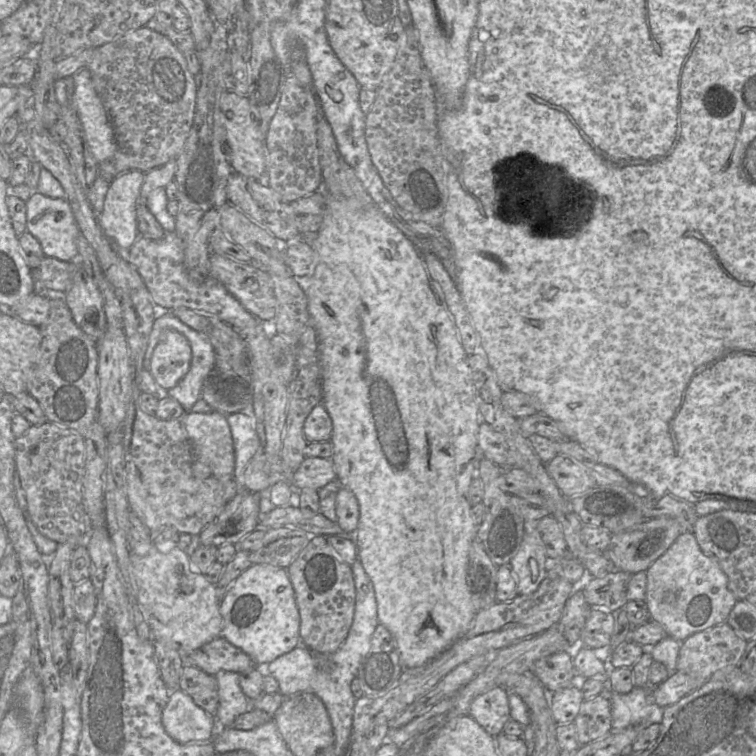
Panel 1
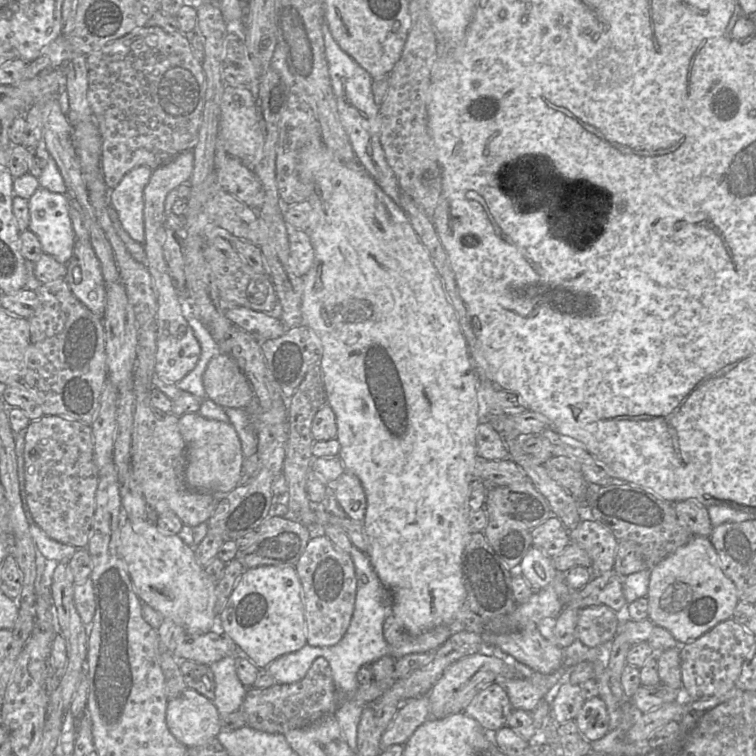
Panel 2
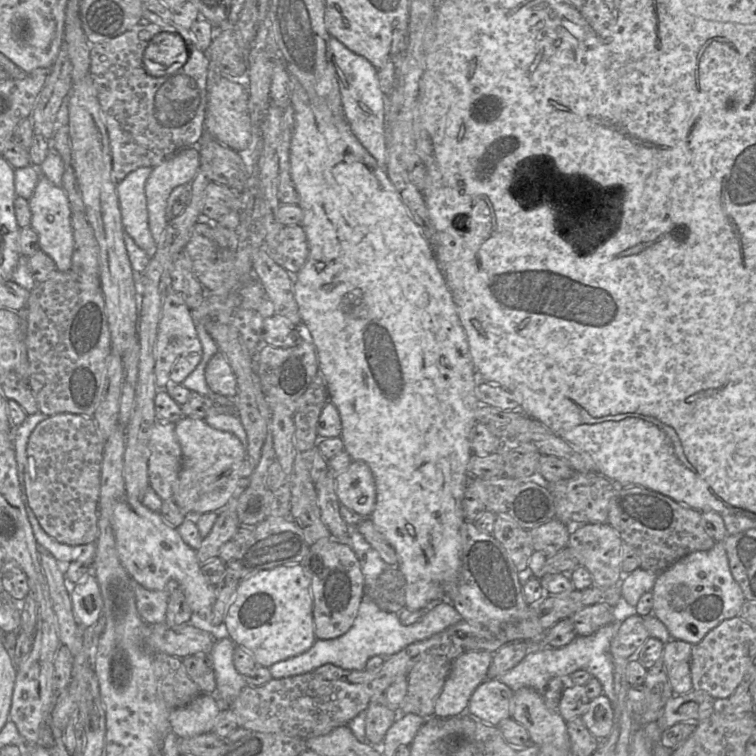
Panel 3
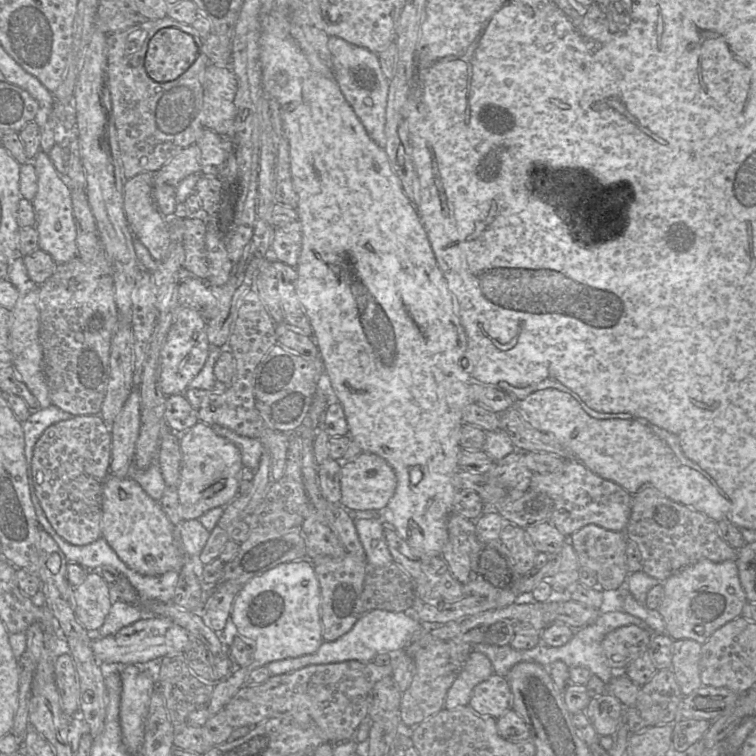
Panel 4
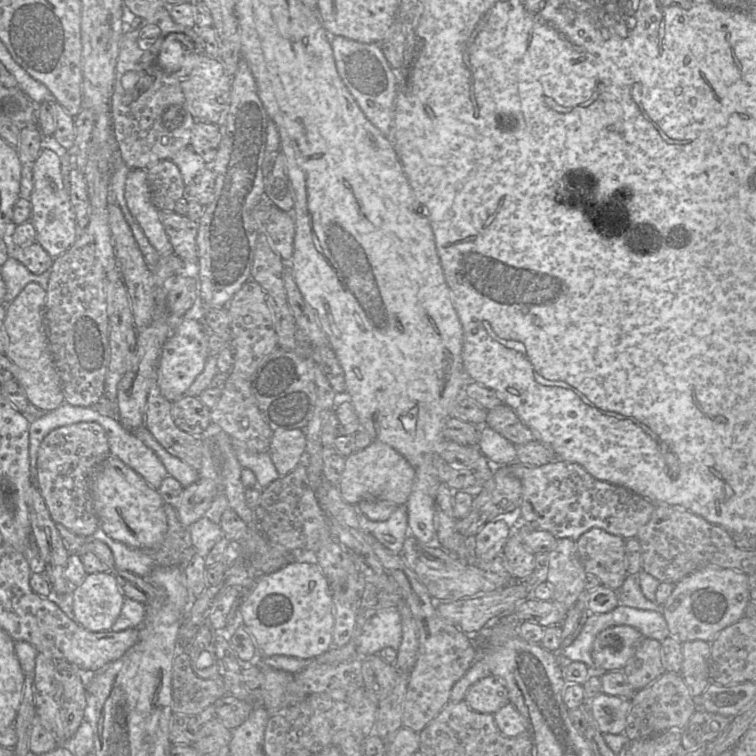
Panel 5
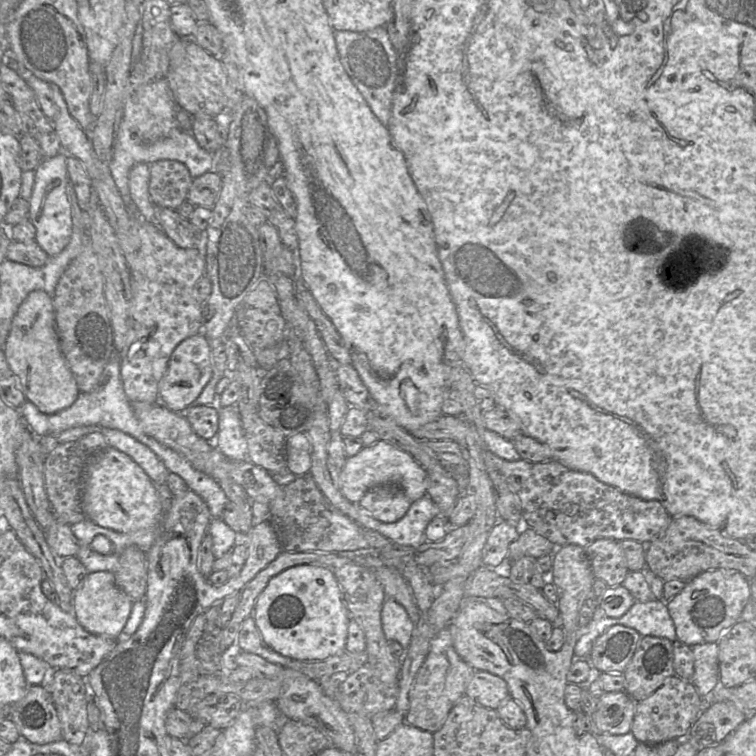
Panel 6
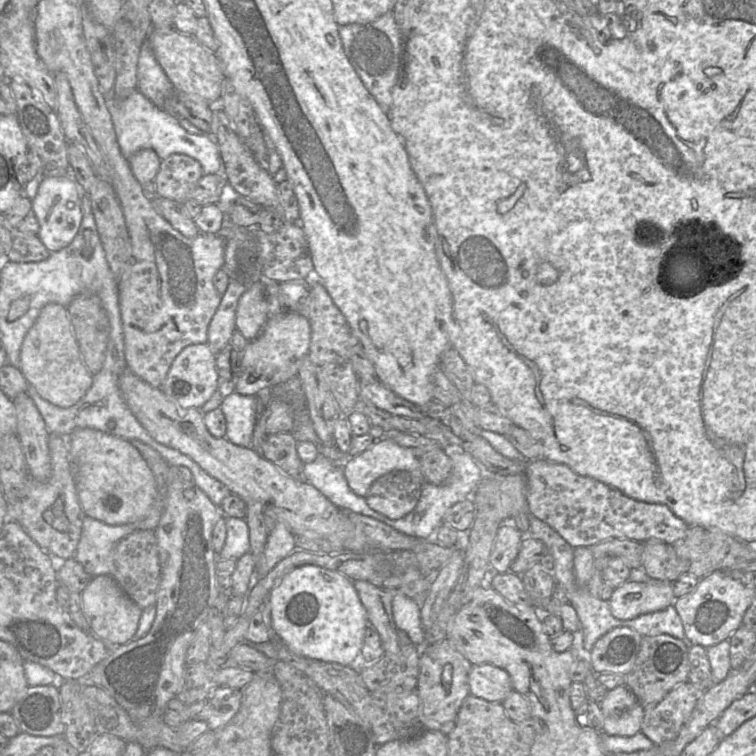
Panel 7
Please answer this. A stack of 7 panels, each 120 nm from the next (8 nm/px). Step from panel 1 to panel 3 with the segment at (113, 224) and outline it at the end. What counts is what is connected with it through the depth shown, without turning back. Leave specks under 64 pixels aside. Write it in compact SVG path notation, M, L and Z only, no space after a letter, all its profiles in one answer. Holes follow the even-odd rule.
M140 167L117 183L117 195L124 231L135 243L152 257L157 245L148 223L145 185L152 168Z

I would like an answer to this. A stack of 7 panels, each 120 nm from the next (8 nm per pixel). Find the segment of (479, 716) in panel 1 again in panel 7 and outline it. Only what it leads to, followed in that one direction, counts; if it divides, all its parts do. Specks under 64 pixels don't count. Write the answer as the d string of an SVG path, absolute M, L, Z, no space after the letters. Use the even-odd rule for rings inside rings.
M492 664L474 665L469 673L470 695L488 702L502 703L513 690L508 673Z

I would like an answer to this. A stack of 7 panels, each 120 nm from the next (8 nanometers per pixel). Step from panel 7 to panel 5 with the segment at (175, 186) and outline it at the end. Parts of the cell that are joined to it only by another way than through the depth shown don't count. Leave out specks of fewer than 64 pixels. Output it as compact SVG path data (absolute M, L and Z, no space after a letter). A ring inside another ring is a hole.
M162 160L147 170L149 196L159 211L174 211L176 202L185 195L186 185L183 182L178 166L172 160Z

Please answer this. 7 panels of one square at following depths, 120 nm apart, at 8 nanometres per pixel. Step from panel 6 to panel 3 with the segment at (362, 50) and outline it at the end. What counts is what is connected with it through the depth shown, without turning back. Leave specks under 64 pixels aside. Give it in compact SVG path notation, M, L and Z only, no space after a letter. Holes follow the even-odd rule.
M330 37L330 50L335 66L343 115L356 140L380 166L386 164L386 95L379 88L377 69L364 57L355 54L336 38Z

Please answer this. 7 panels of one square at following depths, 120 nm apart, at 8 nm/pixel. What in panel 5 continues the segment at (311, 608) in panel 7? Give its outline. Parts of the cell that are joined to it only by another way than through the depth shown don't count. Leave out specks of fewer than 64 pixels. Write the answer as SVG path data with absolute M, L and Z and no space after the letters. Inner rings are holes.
M294 555L296 559L291 560L280 569L265 574L260 577L250 590L247 591L247 597L241 602L238 611L240 615L240 624L242 624L246 631L251 635L255 647L257 649L257 659L261 660L265 657L276 655L283 655L296 658L316 658L327 652L332 647L334 614L333 614L333 599L330 584L318 565L315 555Z

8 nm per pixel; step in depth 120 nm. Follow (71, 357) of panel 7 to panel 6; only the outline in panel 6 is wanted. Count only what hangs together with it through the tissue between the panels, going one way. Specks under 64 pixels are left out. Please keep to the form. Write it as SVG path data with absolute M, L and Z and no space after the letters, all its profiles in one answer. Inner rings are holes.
M31 291L20 304L12 319L3 352L26 400L41 412L53 414L61 411L78 397L77 383L60 349L53 300L45 291Z

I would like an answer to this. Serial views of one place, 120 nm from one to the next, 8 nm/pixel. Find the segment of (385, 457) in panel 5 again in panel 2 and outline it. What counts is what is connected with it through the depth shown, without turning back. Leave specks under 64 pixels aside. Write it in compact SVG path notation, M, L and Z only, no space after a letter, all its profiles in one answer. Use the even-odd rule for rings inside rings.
M346 471L332 486L336 499L348 518L363 522L367 499L359 478Z

